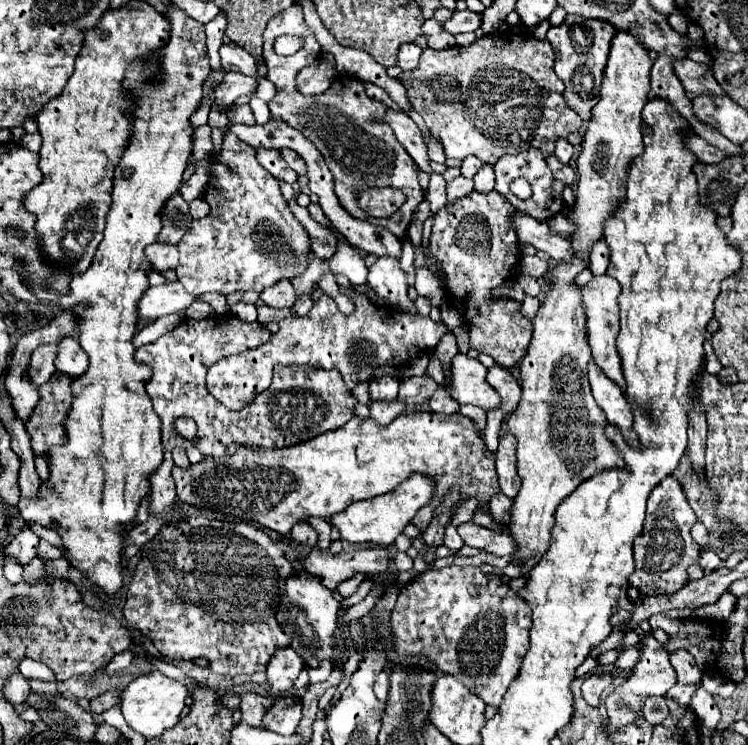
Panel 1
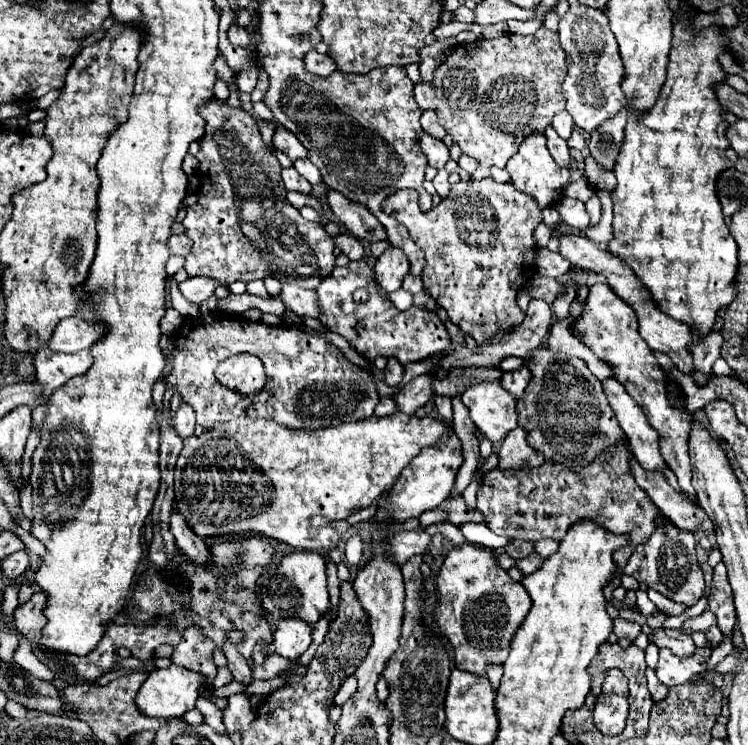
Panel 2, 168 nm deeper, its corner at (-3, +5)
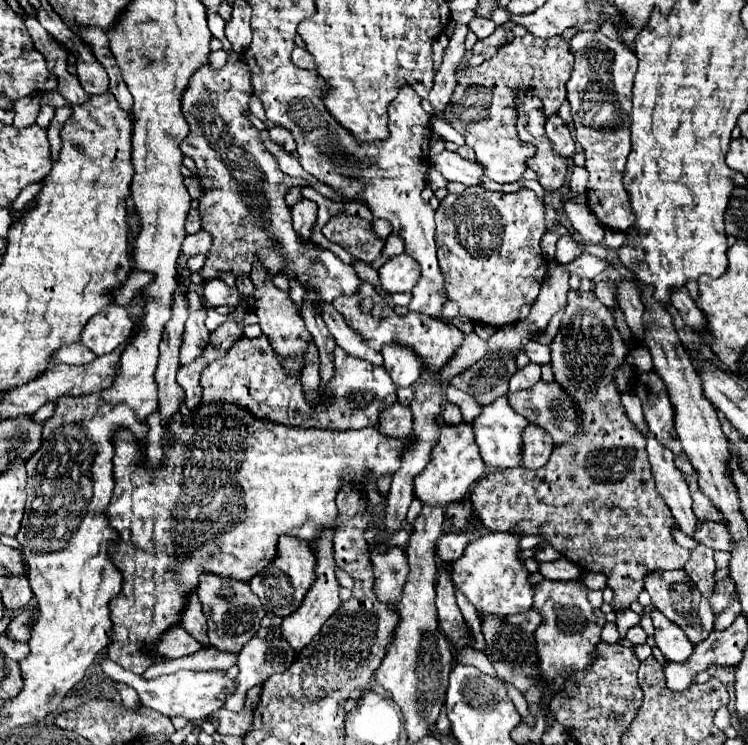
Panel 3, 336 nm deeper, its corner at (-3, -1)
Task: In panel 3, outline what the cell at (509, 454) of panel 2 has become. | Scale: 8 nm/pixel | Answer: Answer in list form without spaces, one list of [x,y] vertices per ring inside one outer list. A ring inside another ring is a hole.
[[[530,424],[524,430],[524,448],[522,448],[524,468],[530,468],[530,470],[542,468],[548,462],[552,450],[554,450],[552,436],[548,436],[548,432],[542,426]]]

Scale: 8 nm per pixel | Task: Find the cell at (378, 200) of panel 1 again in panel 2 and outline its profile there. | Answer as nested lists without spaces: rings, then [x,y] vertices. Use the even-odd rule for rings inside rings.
[[[492,178],[480,182],[462,180],[452,186],[448,198],[426,214],[418,208],[414,190],[398,190],[390,194],[382,208],[388,216],[396,216],[410,230],[412,240],[424,252],[424,290],[448,312],[450,320],[464,334],[470,334],[478,342],[478,346],[490,344],[490,338],[498,332],[510,332],[524,322],[526,312],[516,304],[516,292],[532,278],[532,260],[536,254],[532,232],[542,222],[542,212],[528,194],[520,194],[512,184],[498,184]]]

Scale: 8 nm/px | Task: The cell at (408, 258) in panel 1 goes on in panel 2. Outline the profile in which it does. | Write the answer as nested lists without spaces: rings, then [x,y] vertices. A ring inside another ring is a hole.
[[[408,274],[408,276],[404,278],[402,288],[404,288],[404,290],[408,290],[408,292],[412,292],[412,294],[418,294],[418,292],[422,292],[424,290],[421,277],[412,276],[412,274]]]

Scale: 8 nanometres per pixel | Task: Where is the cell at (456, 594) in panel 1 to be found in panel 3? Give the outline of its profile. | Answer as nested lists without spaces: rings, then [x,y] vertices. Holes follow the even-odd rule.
[[[512,528],[510,532],[488,530],[466,546],[460,560],[454,560],[452,582],[466,594],[478,612],[508,616],[526,612],[532,606],[534,584],[530,582],[530,572],[522,564],[518,546],[522,536],[524,534],[518,528]]]

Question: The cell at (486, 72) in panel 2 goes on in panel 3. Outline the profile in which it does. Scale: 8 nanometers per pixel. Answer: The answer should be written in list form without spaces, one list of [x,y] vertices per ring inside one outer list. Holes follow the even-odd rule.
[[[526,34],[524,38],[514,38],[484,64],[460,70],[456,74],[458,88],[452,96],[448,112],[440,114],[440,120],[446,120],[466,138],[466,144],[474,148],[476,160],[484,164],[490,180],[498,184],[516,182],[528,168],[526,160],[532,158],[536,150],[532,144],[526,144],[518,138],[514,92],[532,88],[546,104],[546,116],[552,116],[566,100],[566,82],[572,74],[572,64],[574,56],[570,54],[570,40],[564,40],[562,36],[540,40],[532,34]]]

